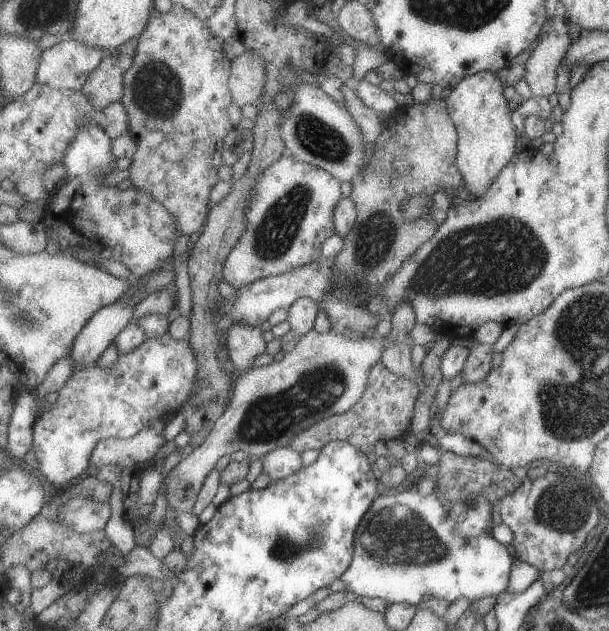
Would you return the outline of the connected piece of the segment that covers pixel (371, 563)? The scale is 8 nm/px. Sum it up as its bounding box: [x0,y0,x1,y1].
[339,486,514,606]

